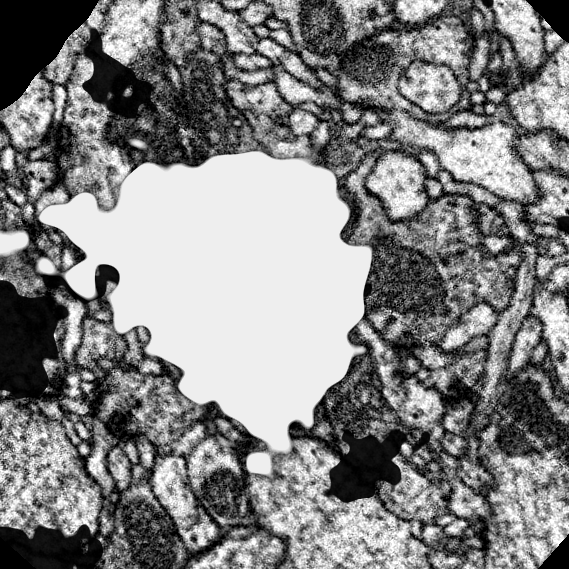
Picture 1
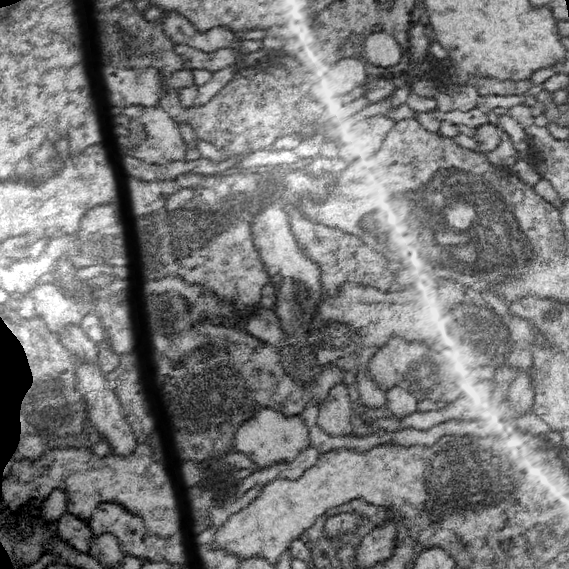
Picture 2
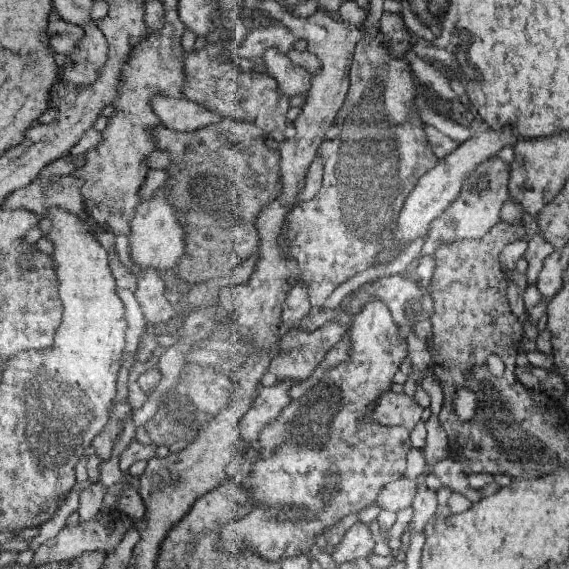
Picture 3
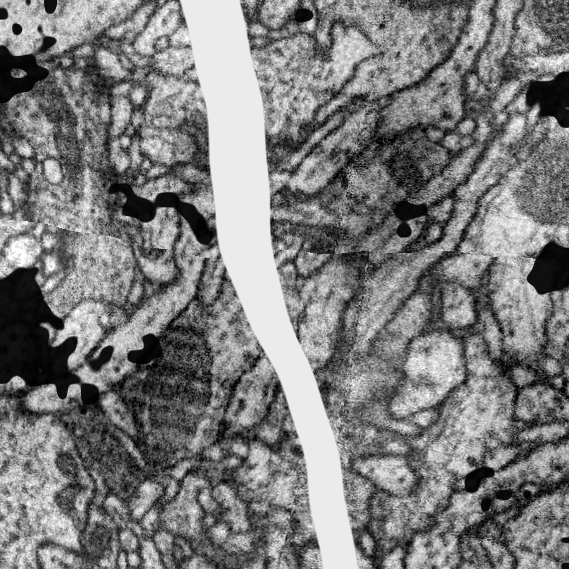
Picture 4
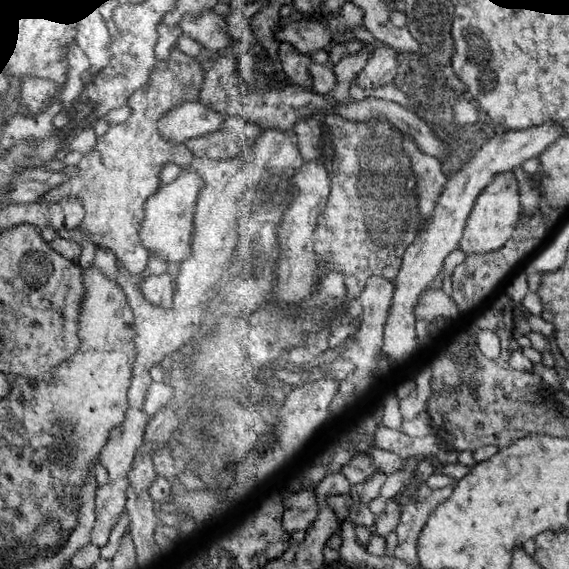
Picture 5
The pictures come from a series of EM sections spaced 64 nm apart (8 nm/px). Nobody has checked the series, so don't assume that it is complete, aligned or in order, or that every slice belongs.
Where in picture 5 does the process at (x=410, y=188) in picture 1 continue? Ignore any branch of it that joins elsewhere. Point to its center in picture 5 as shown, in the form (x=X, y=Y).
(x=169, y=225)

